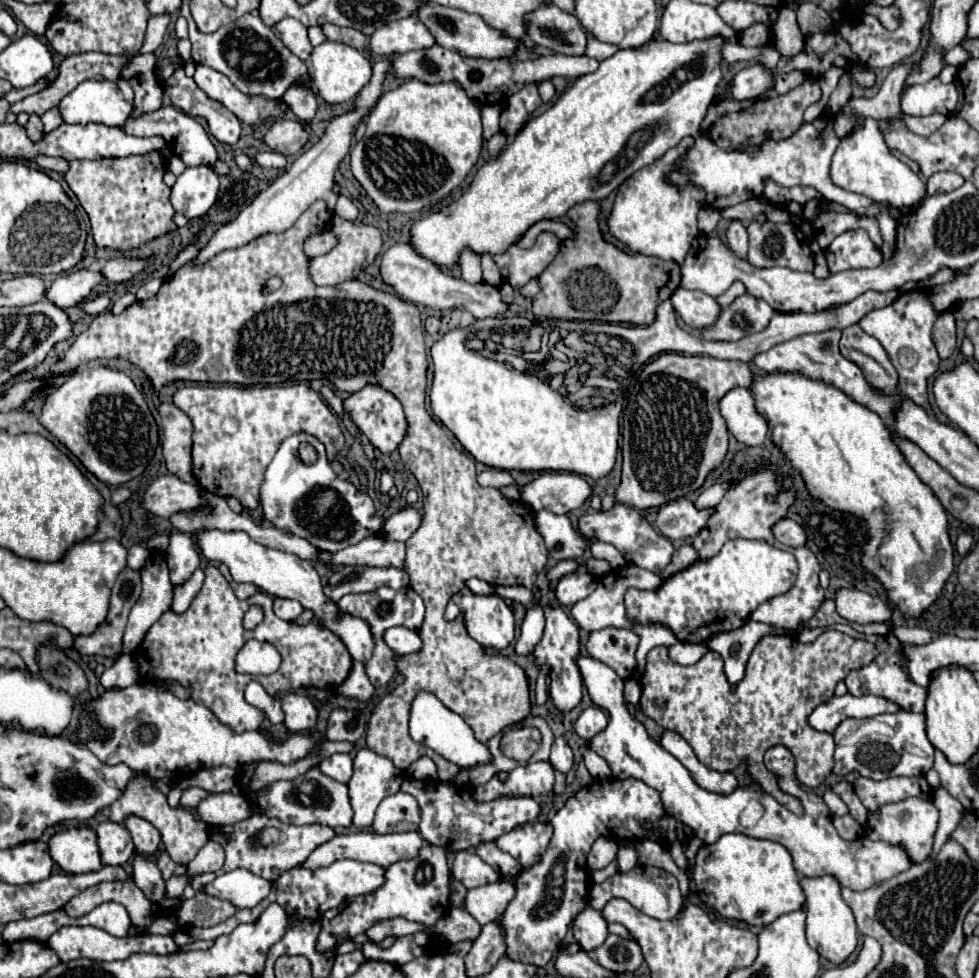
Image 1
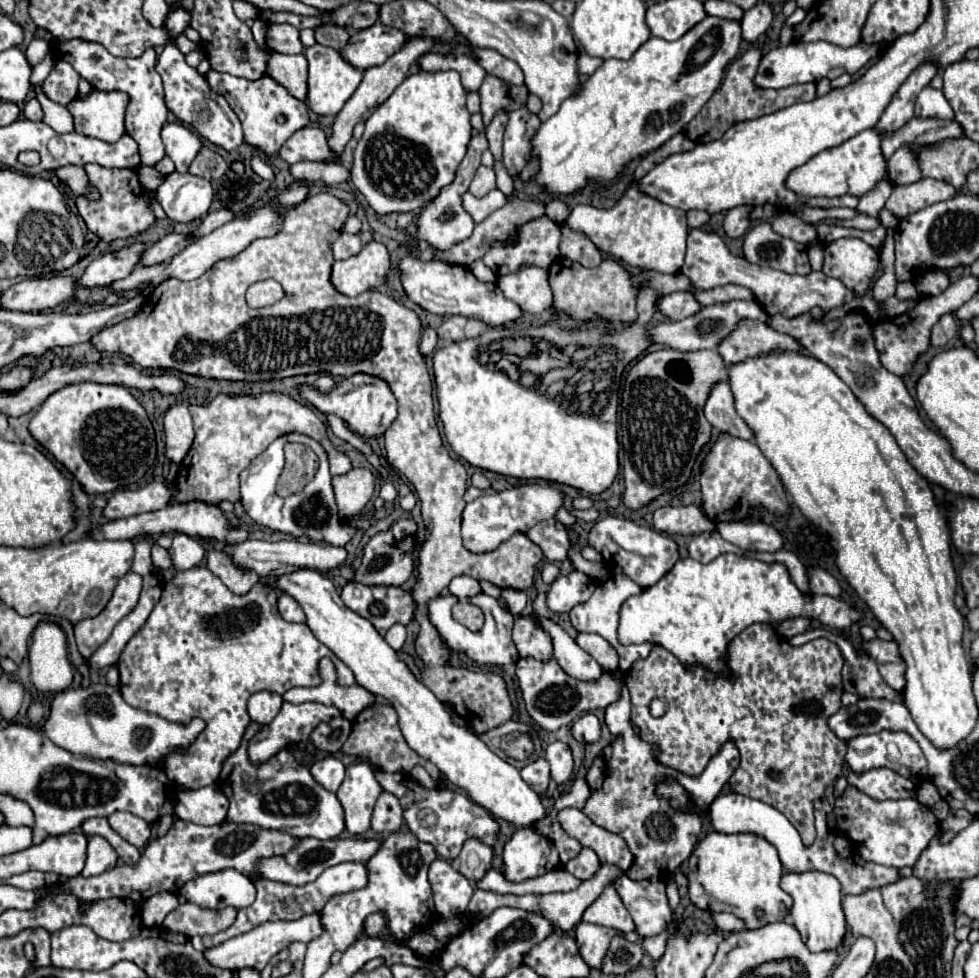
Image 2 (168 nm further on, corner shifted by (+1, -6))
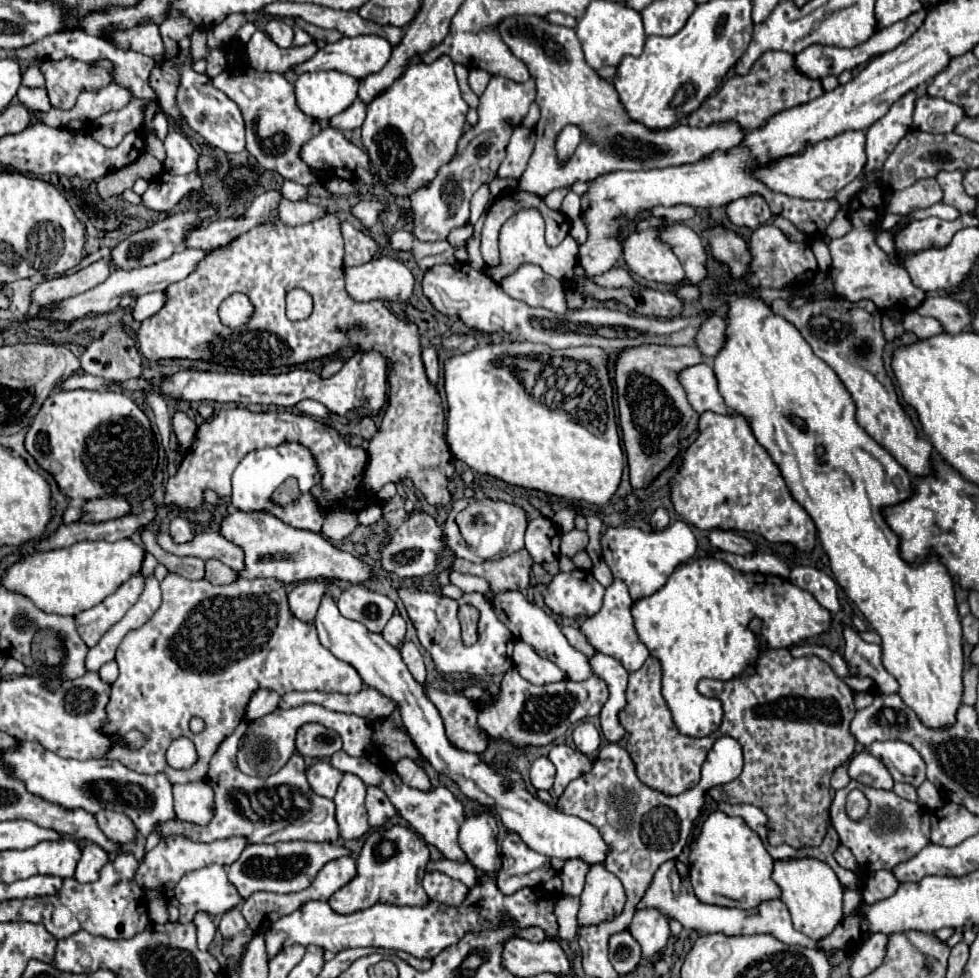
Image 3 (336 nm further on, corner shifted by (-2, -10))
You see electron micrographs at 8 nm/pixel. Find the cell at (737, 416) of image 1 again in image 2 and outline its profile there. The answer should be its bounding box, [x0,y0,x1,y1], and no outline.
[704,380,754,440]

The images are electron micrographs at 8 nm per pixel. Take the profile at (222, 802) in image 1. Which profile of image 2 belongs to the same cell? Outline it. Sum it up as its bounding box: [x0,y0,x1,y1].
[174,784,226,826]

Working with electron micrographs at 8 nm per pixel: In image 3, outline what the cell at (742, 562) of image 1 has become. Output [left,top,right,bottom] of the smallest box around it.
[631,558,831,736]

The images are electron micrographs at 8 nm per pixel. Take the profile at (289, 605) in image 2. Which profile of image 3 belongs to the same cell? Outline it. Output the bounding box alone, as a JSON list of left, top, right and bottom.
[289,580,325,622]

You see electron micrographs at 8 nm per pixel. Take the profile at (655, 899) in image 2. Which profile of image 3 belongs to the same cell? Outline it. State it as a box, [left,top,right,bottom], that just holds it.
[629,908,669,956]

